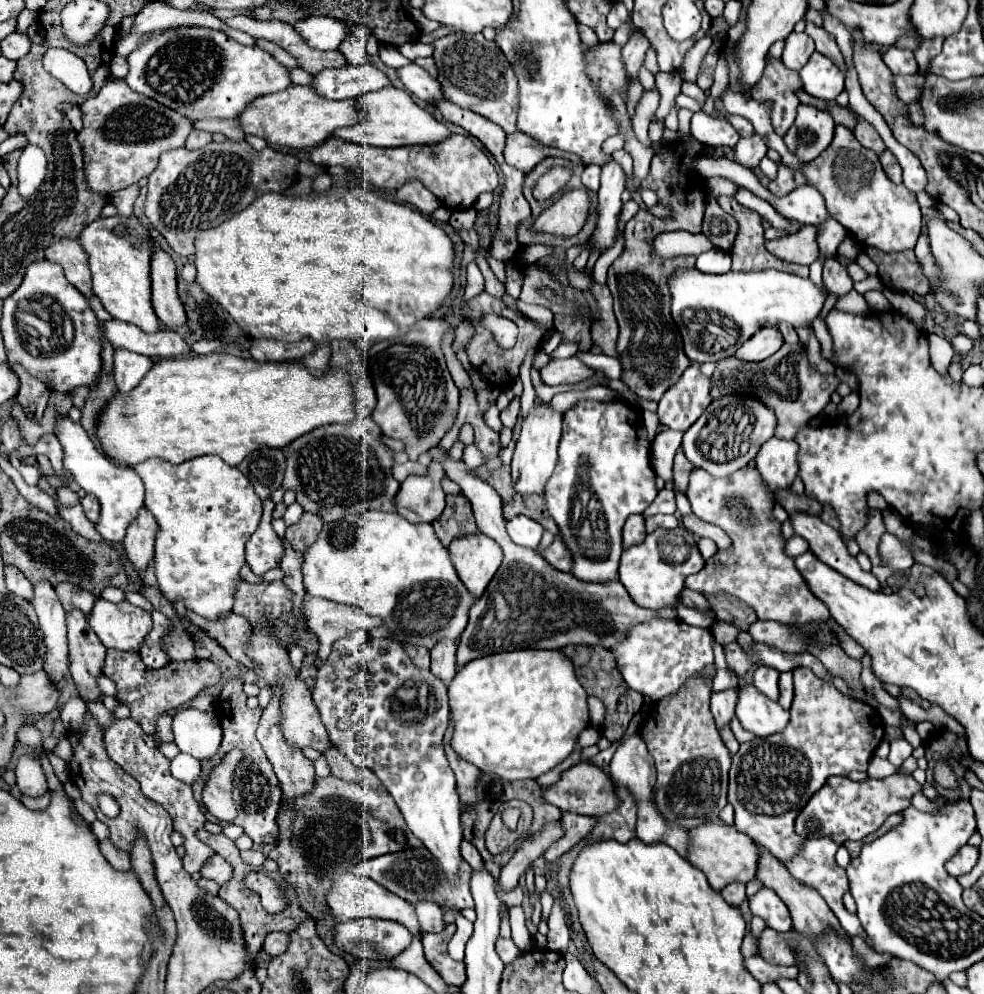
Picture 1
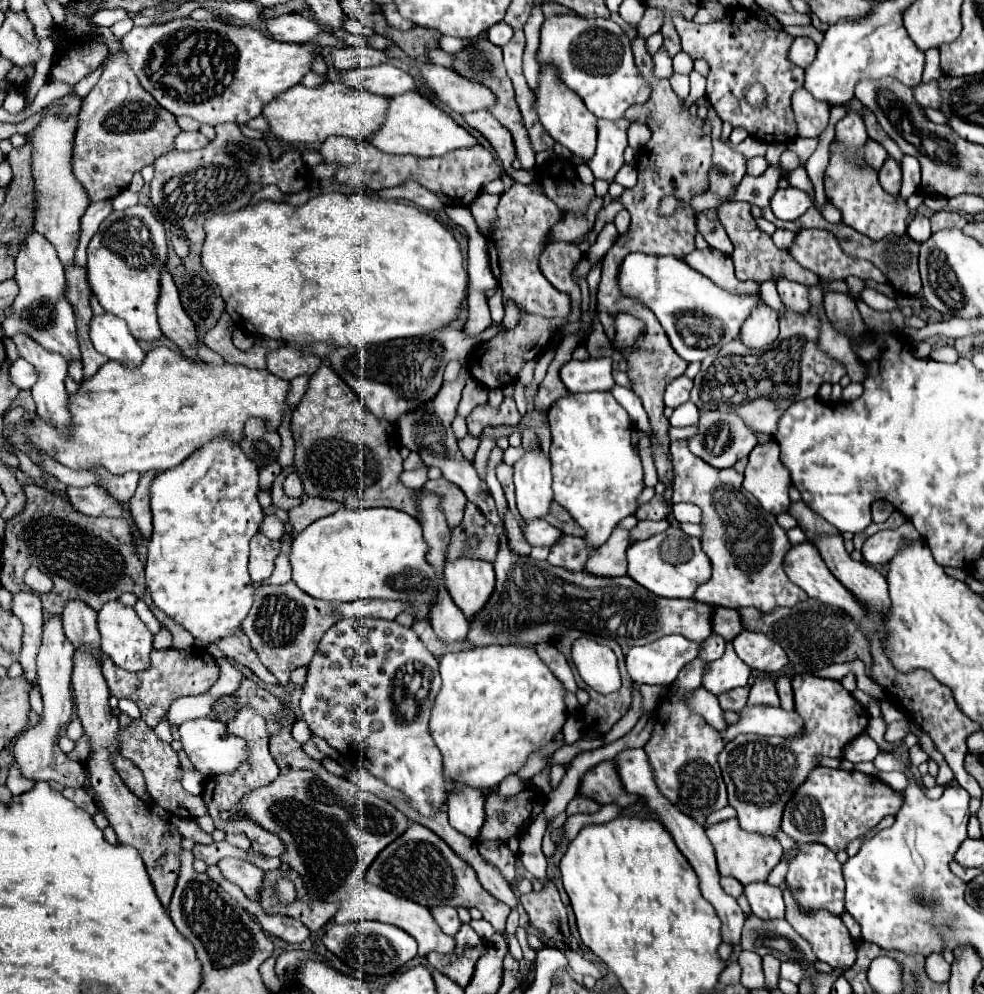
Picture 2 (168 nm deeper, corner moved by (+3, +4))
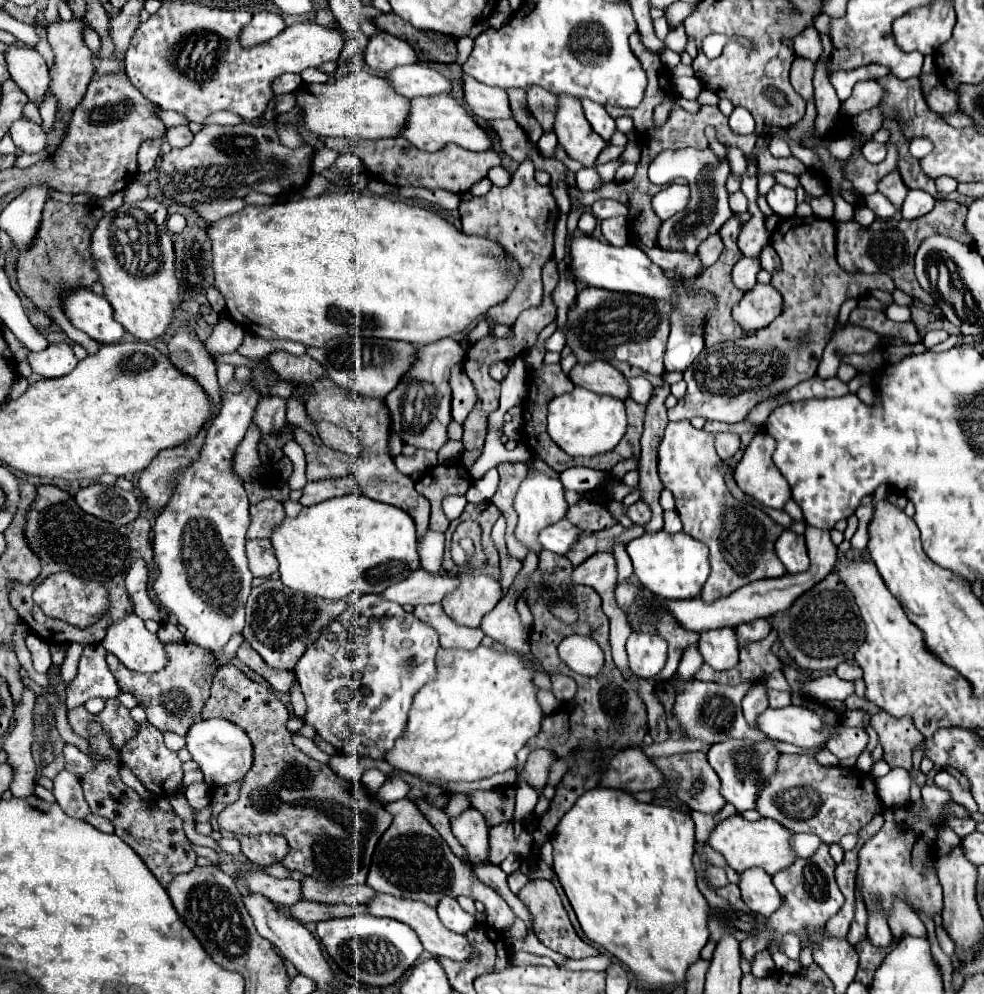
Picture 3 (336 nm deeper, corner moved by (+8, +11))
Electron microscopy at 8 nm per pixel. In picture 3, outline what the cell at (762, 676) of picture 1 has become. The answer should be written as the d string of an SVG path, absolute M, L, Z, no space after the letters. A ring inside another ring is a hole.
M762 682L754 684L748 690L748 694L742 700L742 708L744 708L744 718L748 720L748 724L756 728L756 716L768 708L768 690Z

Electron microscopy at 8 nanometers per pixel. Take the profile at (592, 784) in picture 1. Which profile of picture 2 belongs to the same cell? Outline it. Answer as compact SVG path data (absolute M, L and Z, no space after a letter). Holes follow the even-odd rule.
M603 761L603 763L591 767L581 781L579 793L595 799L599 805L617 803L621 807L627 807L639 799L639 795L625 791L625 787L619 779L615 761Z

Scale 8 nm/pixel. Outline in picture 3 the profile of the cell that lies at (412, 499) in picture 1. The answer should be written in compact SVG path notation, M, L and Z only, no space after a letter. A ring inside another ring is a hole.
M428 530L418 542L420 566L430 574L438 574L442 566L442 554L444 554L444 534Z

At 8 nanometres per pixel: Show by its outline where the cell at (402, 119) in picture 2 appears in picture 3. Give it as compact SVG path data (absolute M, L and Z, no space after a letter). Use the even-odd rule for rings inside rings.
M450 94L412 98L406 124L400 130L400 138L406 138L410 144L414 144L418 150L424 150L424 152L436 152L450 142L476 152L490 148L488 134L474 122L472 114L468 114L466 108L458 104Z

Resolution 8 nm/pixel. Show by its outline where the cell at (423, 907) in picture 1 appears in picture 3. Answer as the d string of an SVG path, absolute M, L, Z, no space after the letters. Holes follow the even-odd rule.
M444 896L438 904L438 916L442 920L442 924L452 930L452 932L468 932L468 928L472 928L476 924L474 916L470 916L468 912L464 912L460 908L460 904L454 898Z

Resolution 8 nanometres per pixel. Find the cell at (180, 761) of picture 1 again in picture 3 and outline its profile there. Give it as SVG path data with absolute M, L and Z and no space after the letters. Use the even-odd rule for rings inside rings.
M190 784L186 788L186 798L188 798L188 804L194 810L206 808L210 804L210 788L208 786L202 786L202 784Z

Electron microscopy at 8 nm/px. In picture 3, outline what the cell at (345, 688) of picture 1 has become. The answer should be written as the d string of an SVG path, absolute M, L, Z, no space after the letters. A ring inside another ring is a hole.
M374 594L360 596L352 608L322 630L320 638L308 646L294 668L308 706L304 722L340 752L384 760L386 750L392 750L394 742L404 736L414 694L436 676L434 658L438 646L436 632L428 624L420 624L416 616L404 612L400 604L380 600Z

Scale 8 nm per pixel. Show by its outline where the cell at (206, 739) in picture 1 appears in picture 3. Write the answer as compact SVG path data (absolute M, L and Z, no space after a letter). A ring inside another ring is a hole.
M208 718L194 722L186 734L186 750L192 754L192 760L204 772L208 784L230 784L246 776L252 766L252 744L248 736L232 722L224 718Z

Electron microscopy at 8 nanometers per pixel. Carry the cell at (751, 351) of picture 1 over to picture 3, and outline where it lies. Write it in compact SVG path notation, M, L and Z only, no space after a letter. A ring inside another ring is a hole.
M756 284L732 310L732 318L746 334L754 334L768 326L780 314L780 308L782 296L770 284Z

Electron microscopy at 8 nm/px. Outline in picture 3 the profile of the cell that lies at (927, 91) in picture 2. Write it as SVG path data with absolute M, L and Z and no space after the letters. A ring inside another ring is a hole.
M938 84L936 88L932 88L926 94L926 104L938 112L938 114L946 114L946 112L956 112L956 94L952 90L948 90L944 84Z

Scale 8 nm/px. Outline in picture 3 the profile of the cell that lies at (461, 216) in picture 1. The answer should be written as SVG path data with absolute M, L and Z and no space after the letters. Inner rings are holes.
M456 364L450 370L450 388L452 388L452 418L456 422L464 422L476 402L476 390L462 366Z

